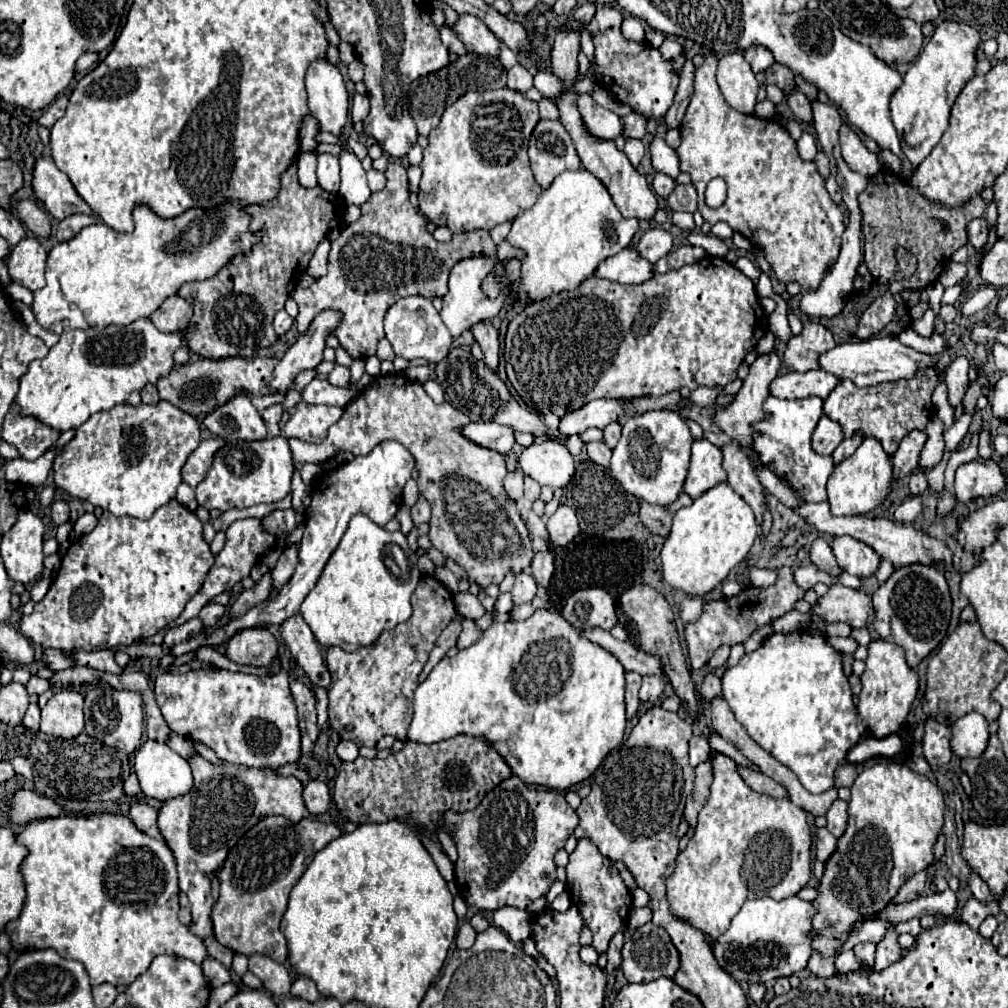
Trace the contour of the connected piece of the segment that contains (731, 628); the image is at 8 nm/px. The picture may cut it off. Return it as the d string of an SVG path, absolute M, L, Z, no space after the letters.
M780 568L778 580L774 586L768 586L768 588L748 586L738 596L730 596L730 598L724 596L718 600L708 600L702 608L700 618L696 622L686 622L686 626L684 626L684 640L688 646L688 658L690 658L692 670L704 668L720 646L744 644L758 628L762 628L762 626L774 622L776 618L780 618L782 614L790 612L802 596L804 596L804 590L794 582L792 568Z

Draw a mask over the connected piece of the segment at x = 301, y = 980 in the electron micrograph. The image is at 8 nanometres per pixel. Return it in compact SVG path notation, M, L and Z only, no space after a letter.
M296 976L294 982L292 982L292 990L290 990L294 996L302 996L304 1000L318 1000L320 994L316 990L316 984L306 978L306 976Z

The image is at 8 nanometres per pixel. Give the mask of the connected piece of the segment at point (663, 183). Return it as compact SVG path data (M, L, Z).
M656 174L654 176L654 180L652 180L652 188L654 188L654 192L658 194L658 196L662 196L664 200L670 196L670 192L674 190L674 180L670 178L670 176L666 176L666 174Z

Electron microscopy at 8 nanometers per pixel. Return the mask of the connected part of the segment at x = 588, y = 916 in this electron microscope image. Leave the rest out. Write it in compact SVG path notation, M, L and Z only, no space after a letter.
M582 838L576 846L576 850L570 854L570 862L566 866L566 874L568 874L568 892L572 896L572 904L578 906L584 924L590 926L594 942L592 946L596 948L596 952L606 952L610 938L626 928L628 922L628 912L632 908L632 896L630 890L624 886L614 862L606 856L600 854L600 850L588 840Z

